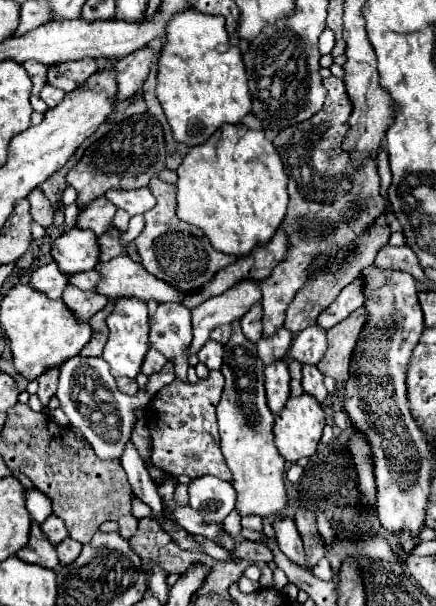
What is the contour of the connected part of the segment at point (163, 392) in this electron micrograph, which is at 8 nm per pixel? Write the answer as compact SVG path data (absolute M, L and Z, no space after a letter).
M210 371L210 377L196 385L174 379L150 399L144 415L152 435L152 463L158 469L164 469L174 477L188 475L190 479L198 479L214 475L218 479L232 481L232 473L220 455L220 435L216 425L216 407L220 403L222 389L224 375L220 371Z

